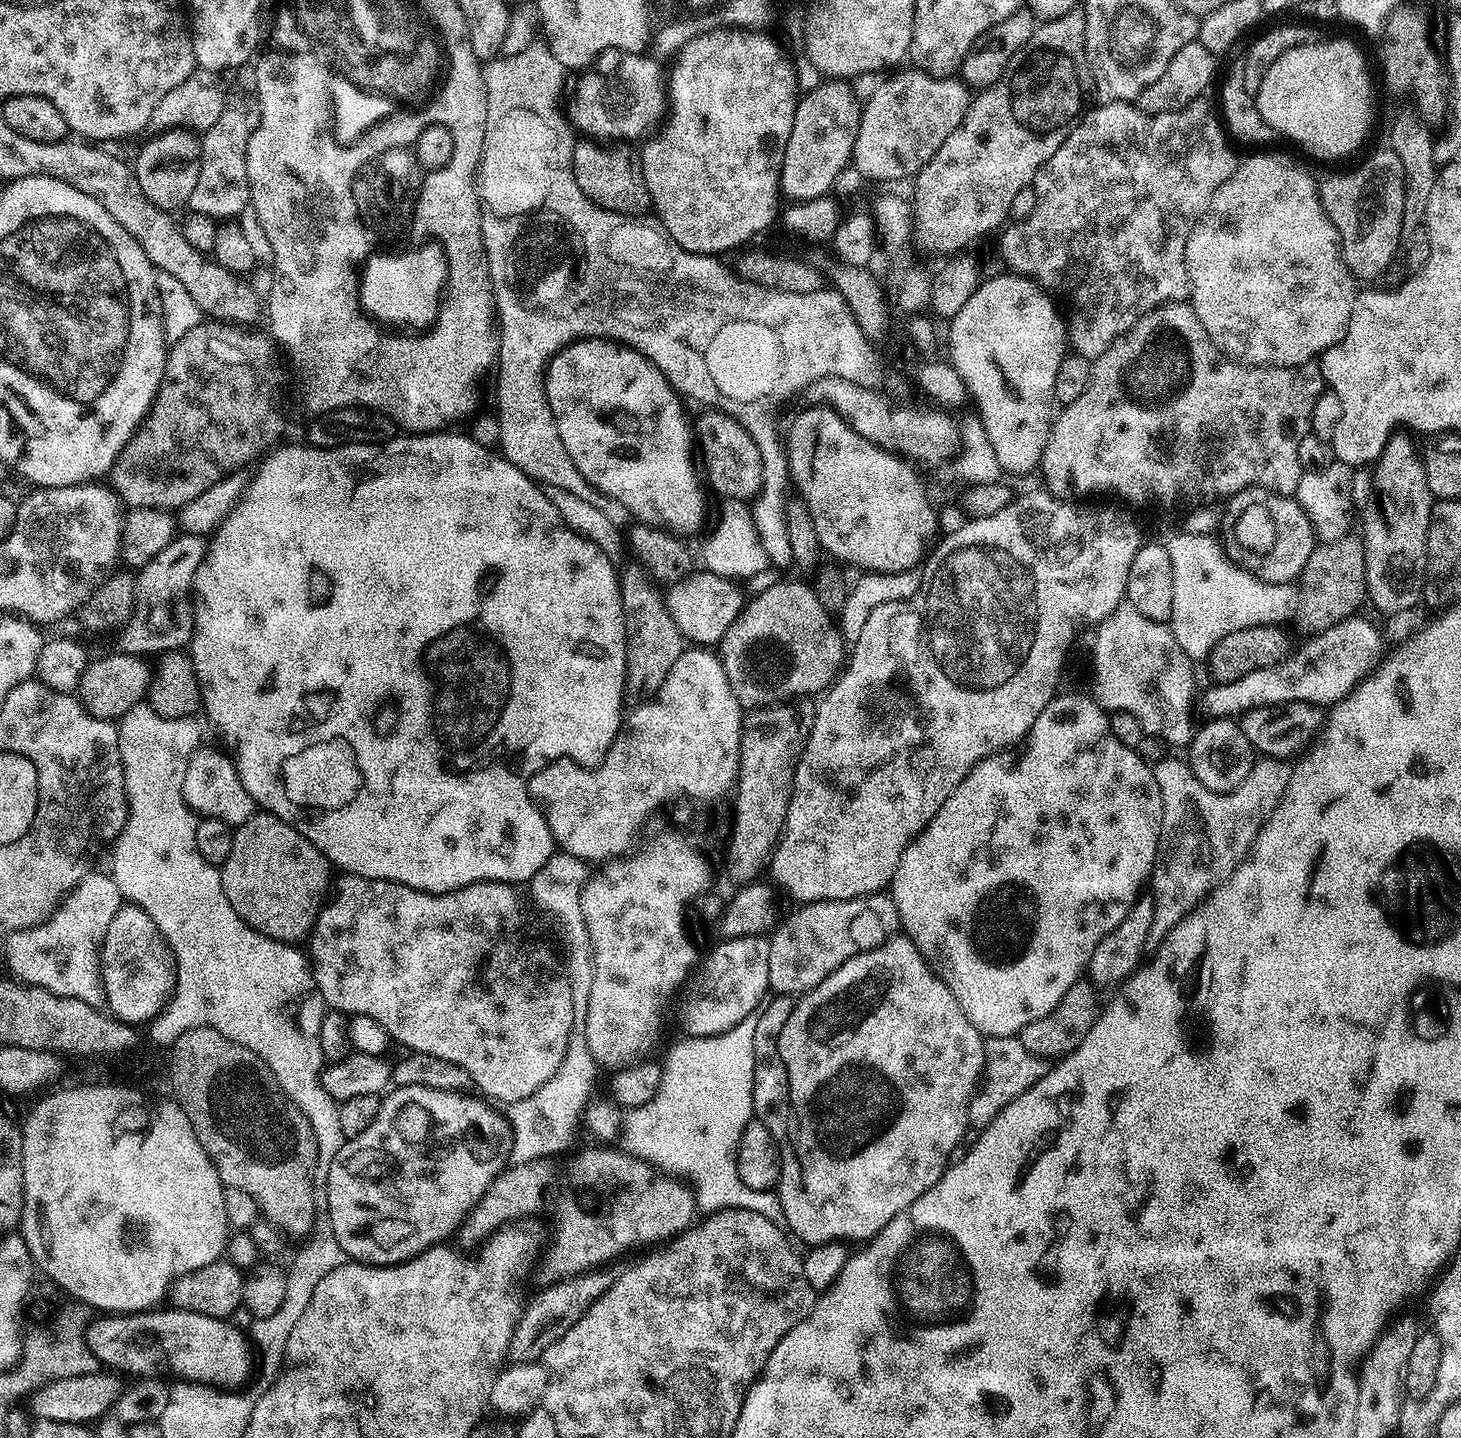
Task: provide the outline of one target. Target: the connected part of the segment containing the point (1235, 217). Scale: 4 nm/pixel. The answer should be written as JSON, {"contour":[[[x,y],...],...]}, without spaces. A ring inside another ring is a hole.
{"contour":[[[1268,150],[1257,151],[1260,152],[1257,156],[1248,156],[1245,160],[1243,157],[1237,163],[1234,174],[1230,174],[1230,178],[1226,178],[1226,182],[1218,186],[1214,198],[1210,198],[1210,206],[1204,211],[1186,242],[1190,303],[1198,314],[1206,334],[1225,357],[1249,366],[1299,368],[1302,364],[1315,361],[1321,352],[1326,351],[1330,346],[1340,344],[1342,338],[1346,338],[1346,326],[1350,322],[1350,310],[1354,310],[1358,281],[1342,259],[1340,235],[1334,222],[1330,222],[1330,218],[1324,212],[1317,181],[1315,179],[1312,181],[1311,174],[1303,172],[1294,161],[1287,160],[1276,152],[1264,151]]]}

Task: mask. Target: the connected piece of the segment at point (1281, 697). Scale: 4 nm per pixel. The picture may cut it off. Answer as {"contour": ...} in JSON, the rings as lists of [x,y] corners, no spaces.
{"contour":[[[1357,614],[1349,620],[1338,622],[1334,626],[1327,628],[1325,632],[1317,632],[1300,649],[1293,651],[1287,660],[1281,664],[1270,666],[1266,670],[1254,670],[1254,674],[1246,674],[1246,678],[1238,678],[1229,684],[1217,683],[1216,688],[1212,688],[1205,698],[1204,704],[1208,708],[1213,708],[1213,713],[1224,718],[1236,718],[1241,714],[1251,710],[1251,708],[1261,708],[1267,704],[1285,704],[1301,700],[1307,704],[1317,706],[1331,706],[1340,701],[1343,696],[1352,693],[1357,684],[1372,675],[1377,664],[1382,659],[1380,652],[1380,632],[1368,620],[1363,620],[1363,615]]]}

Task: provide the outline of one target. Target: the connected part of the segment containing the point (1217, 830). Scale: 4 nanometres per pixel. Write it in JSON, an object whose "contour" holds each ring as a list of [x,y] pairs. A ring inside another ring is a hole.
{"contour":[[[1168,756],[1165,760],[1155,761],[1152,770],[1154,782],[1158,782],[1162,794],[1162,826],[1160,865],[1150,877],[1154,922],[1150,922],[1150,934],[1146,938],[1148,950],[1159,948],[1178,922],[1195,912],[1219,884],[1232,877],[1236,865],[1249,855],[1260,827],[1278,806],[1292,773],[1291,763],[1260,758],[1233,792],[1213,794],[1196,780],[1191,764],[1180,760]]]}

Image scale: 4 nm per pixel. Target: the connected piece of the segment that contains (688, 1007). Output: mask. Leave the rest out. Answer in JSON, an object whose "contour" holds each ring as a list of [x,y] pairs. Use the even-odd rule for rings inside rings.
{"contour":[[[743,936],[736,939],[723,939],[720,943],[704,960],[701,964],[694,968],[689,974],[688,979],[683,982],[677,991],[676,999],[674,1002],[674,1008],[676,1004],[676,1024],[688,1036],[708,1037],[717,1036],[720,1033],[726,1033],[733,1029],[734,1026],[741,1024],[744,1020],[749,1019],[763,1003],[763,1000],[767,997],[769,991],[769,939],[764,936]]]}

